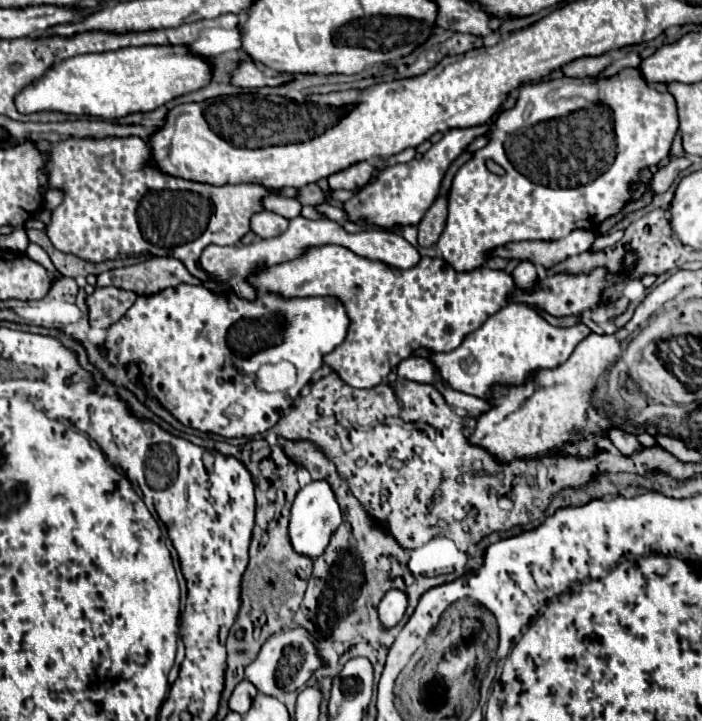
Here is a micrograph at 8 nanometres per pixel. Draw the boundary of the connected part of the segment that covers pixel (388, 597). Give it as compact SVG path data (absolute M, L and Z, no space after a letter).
M390 589L390 591L384 595L384 599L380 601L380 605L378 605L378 613L380 613L382 625L394 627L394 625L404 617L406 605L408 605L406 593L400 591L400 589Z

